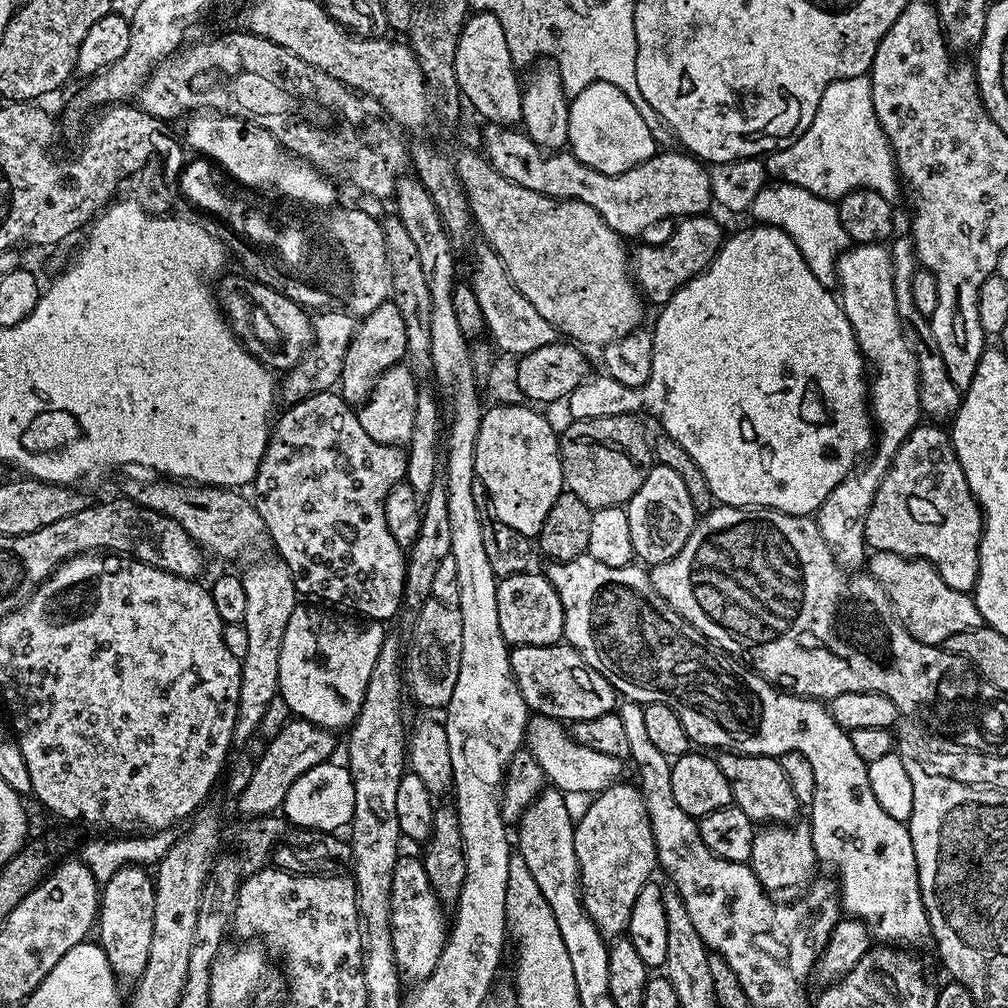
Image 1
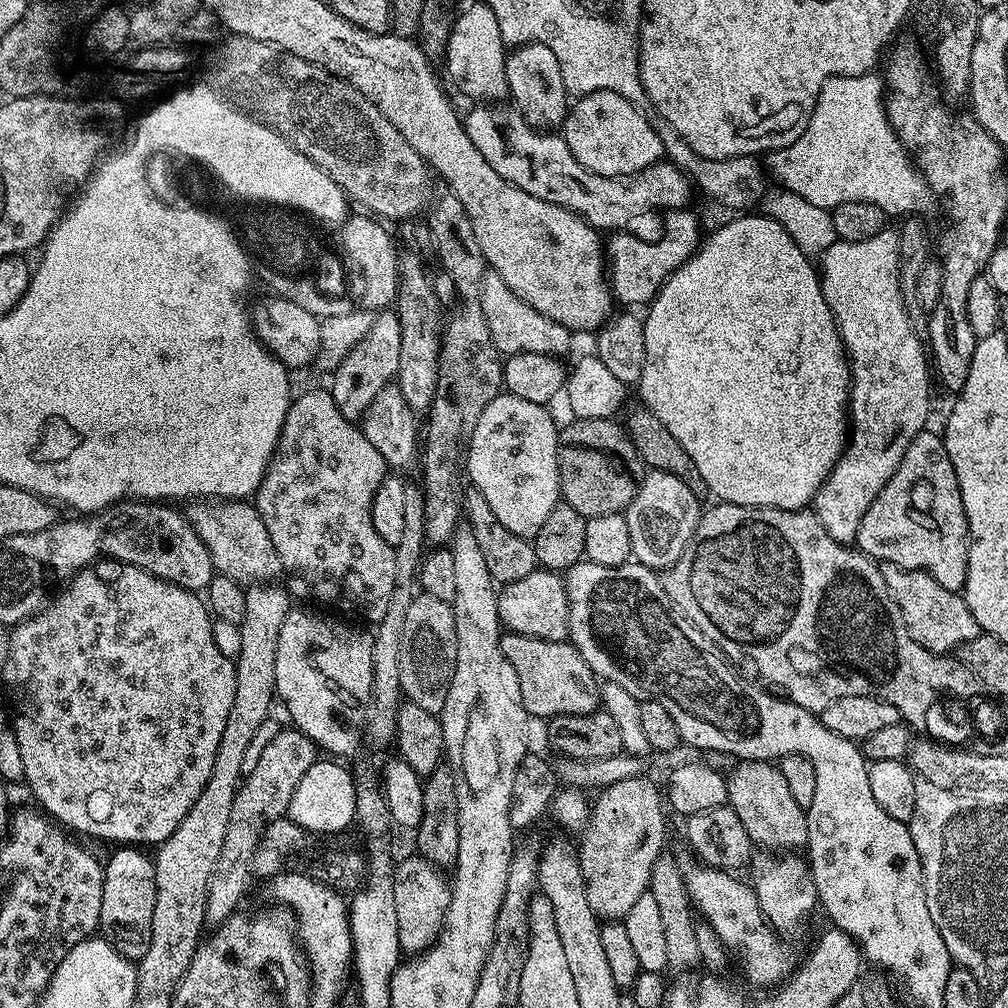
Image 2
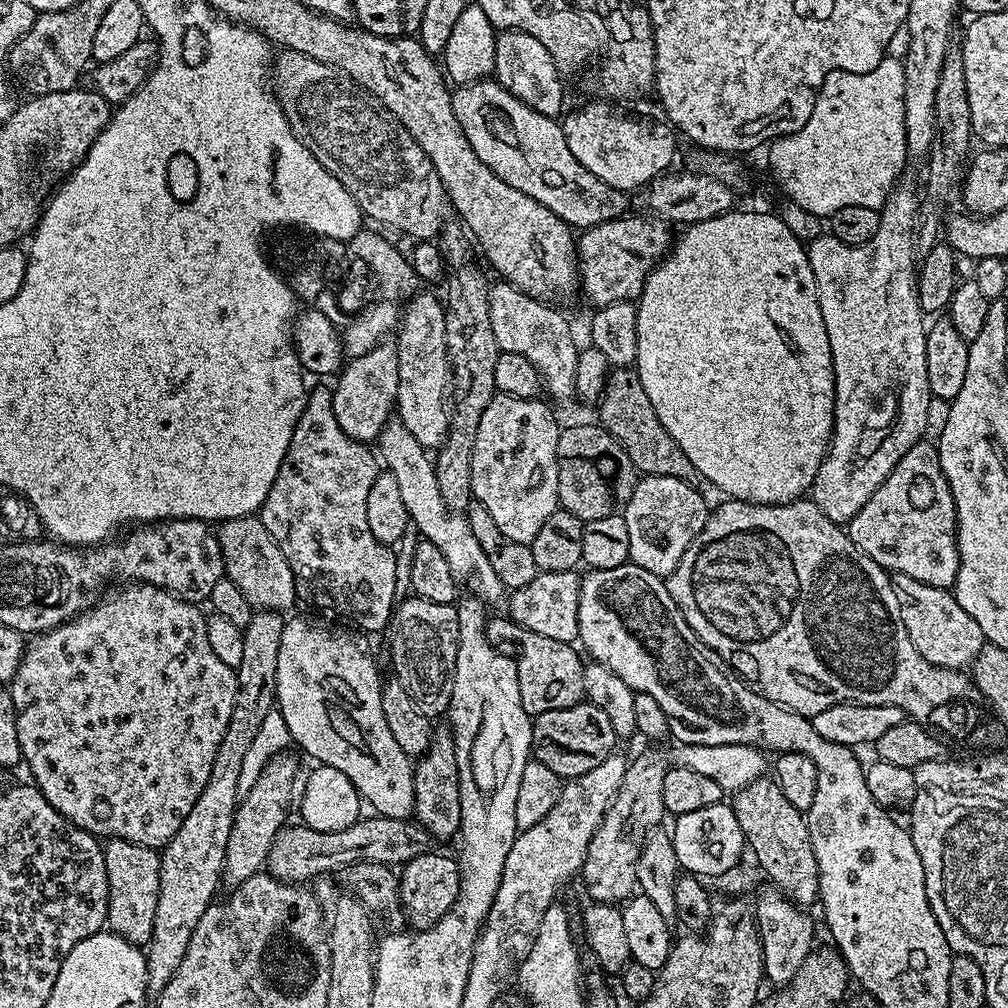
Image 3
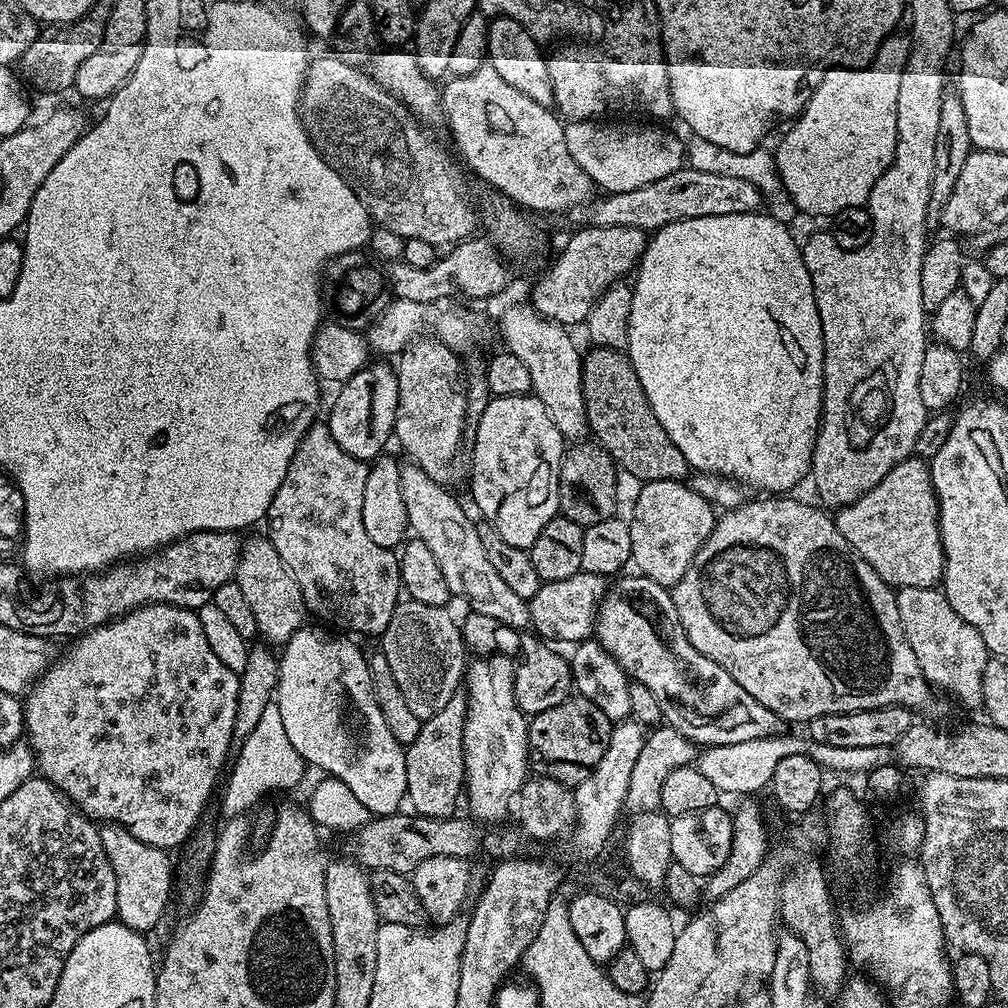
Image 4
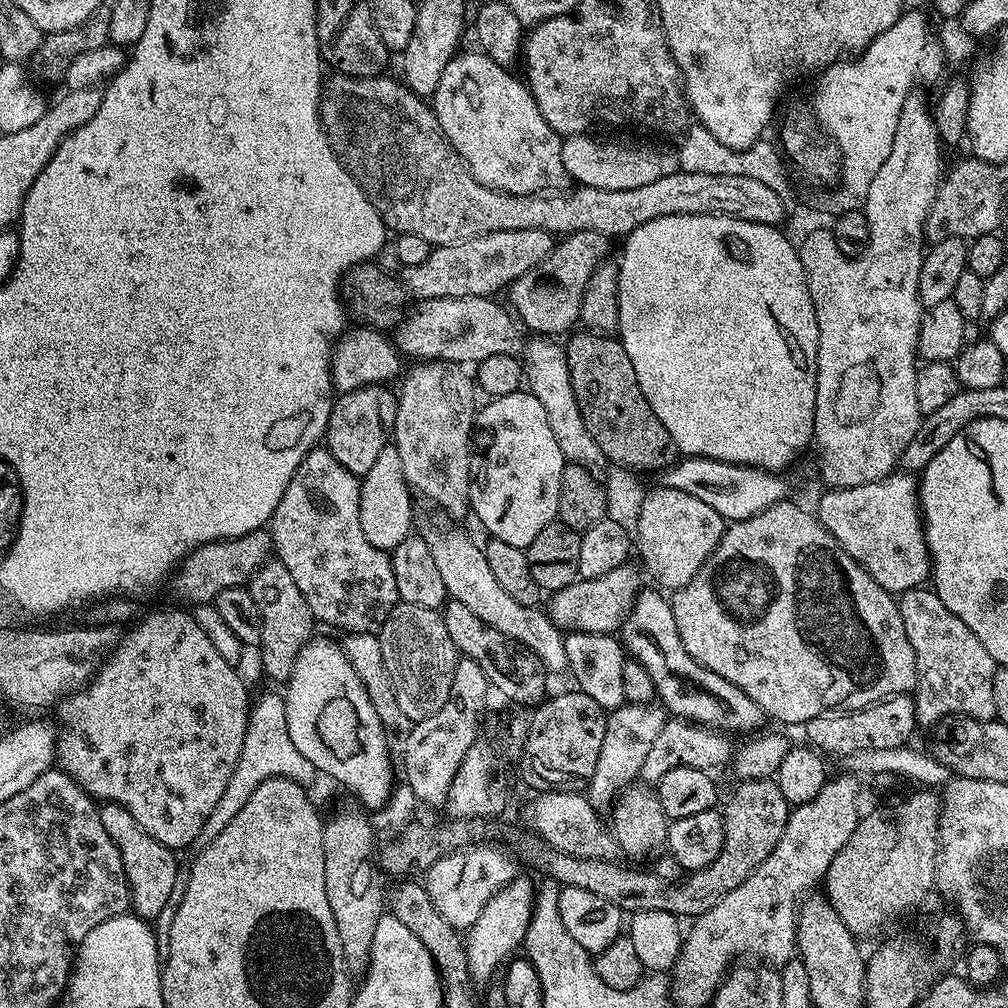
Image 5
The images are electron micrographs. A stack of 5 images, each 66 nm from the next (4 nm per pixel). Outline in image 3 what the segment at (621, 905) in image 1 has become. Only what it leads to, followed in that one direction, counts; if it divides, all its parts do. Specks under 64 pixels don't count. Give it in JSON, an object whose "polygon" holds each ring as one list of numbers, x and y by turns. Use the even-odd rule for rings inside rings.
{"polygon":[[663,751,640,752,628,760,626,774,622,774,622,786,618,786,618,794,614,794,586,850,582,877,589,901,619,905,637,891,636,871,644,840,649,831,666,816,662,802,662,778,666,778,668,769,669,764]]}

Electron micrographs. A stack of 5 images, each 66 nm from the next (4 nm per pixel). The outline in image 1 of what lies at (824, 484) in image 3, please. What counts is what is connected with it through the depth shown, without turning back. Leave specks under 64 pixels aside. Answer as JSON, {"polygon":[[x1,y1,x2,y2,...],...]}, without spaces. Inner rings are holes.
{"polygon":[[858,244,849,247,836,262,838,299,850,326,856,331,856,342,864,359,876,371,870,384,870,412,874,417,874,451,864,469,853,471,822,502,814,519,822,538,831,546,834,558,845,570,856,570,865,563,866,514,874,502,880,480,888,473,892,459,902,442,921,423,918,398,918,362,908,348,898,322,894,302,894,278,890,266,891,251,884,244],[876,452,876,453,875,453],[872,460,872,461,871,461],[861,471,861,472,860,472]]}

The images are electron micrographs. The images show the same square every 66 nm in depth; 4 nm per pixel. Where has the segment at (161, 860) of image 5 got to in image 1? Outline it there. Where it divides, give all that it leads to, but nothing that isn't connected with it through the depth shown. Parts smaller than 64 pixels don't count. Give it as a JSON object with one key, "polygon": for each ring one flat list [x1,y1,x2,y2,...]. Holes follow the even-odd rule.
{"polygon":[[126,864,119,868,114,878,103,881,100,893,100,910,98,913,98,943,110,962,110,968,117,981,135,982,139,980,142,970,146,970,146,958,150,958,150,938,154,934,154,898,156,885,147,867,138,864]]}

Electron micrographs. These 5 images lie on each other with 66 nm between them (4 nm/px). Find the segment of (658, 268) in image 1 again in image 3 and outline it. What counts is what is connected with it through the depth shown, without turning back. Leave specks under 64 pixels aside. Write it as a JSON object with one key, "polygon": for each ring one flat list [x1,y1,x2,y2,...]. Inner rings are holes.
{"polygon":[[625,214,617,220,607,220,583,229,578,236,579,287,592,303,593,309,604,308,619,300,635,301,642,294,644,283,653,268,668,255,674,232,659,218,647,220,644,216]]}

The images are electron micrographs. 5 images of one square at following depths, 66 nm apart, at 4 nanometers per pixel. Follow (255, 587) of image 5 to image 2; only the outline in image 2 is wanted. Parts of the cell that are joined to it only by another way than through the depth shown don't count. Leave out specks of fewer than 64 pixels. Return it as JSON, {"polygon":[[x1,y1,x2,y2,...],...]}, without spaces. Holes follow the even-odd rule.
{"polygon":[[208,498,203,502,189,503,186,515,202,542,206,542,213,569,219,575,251,586,275,581,276,575,284,572,284,564,278,558,278,550,274,550,274,542,270,542,270,534,266,534,266,526,255,503]]}

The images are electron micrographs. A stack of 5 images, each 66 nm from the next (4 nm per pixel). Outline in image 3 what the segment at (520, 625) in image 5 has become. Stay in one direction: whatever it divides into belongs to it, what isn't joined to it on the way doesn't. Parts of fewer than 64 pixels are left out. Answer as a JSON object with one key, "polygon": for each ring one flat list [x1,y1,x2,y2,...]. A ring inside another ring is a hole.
{"polygon":[[390,418,384,423,384,429,378,437,379,444,379,459,386,471,394,474,394,482,398,482,398,494,402,494,402,506,406,506,415,531,442,550,442,558,446,558,446,566,450,566,450,574,455,580,464,582,472,579,477,600,483,600,488,606,498,603,500,599,501,603,506,596,505,586,498,574,494,574,490,558,482,554,482,546,478,546,474,530,470,530,467,515,449,512,446,502,442,502,442,494,438,491,438,474,429,449,423,448,398,418]]}

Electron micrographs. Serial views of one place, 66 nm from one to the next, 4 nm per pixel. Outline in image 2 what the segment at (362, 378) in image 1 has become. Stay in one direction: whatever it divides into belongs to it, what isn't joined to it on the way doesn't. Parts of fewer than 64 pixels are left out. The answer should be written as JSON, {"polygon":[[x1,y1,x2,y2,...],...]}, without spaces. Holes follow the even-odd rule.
{"polygon":[[380,310,375,313,374,326,370,326,370,334,342,358,342,362,331,373,330,391,338,410,346,419,356,422,368,413,370,406,384,388,389,387,396,379,398,358,402,351,402,326,398,322,395,311]]}

